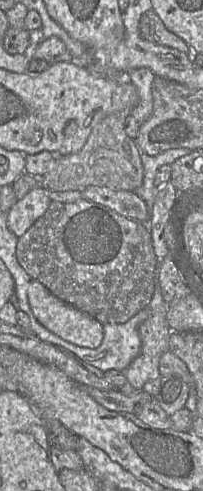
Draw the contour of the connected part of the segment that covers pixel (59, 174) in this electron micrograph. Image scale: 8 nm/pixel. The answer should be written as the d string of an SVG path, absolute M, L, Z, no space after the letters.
M130 111L112 113L91 131L80 151L56 156L50 171L40 178L40 186L49 191L83 191L88 186L103 186L115 191L136 191L143 183L144 169L140 149L125 132L125 118Z

